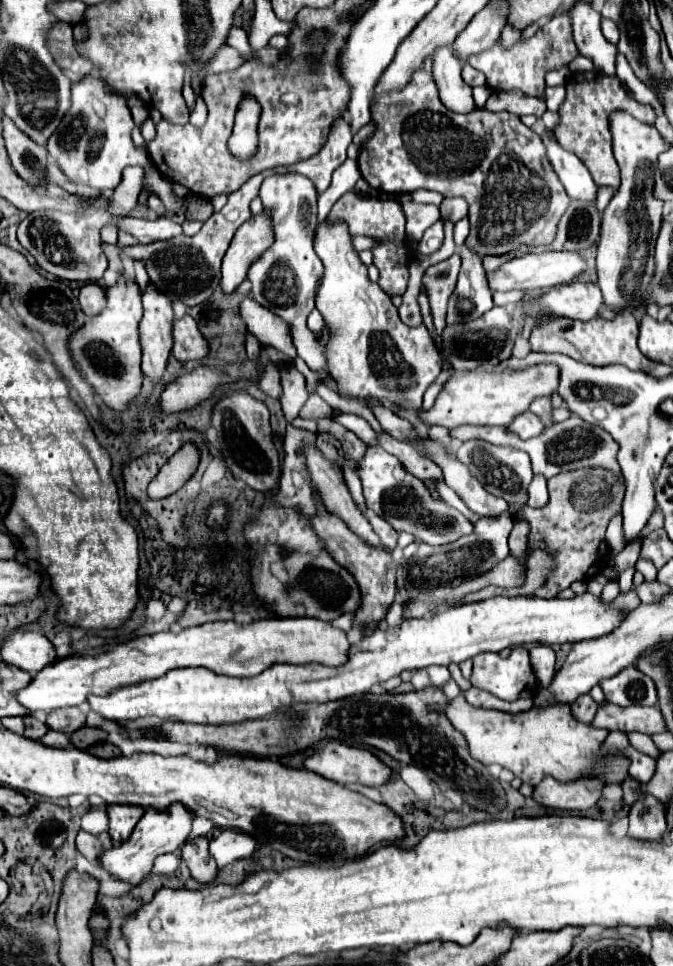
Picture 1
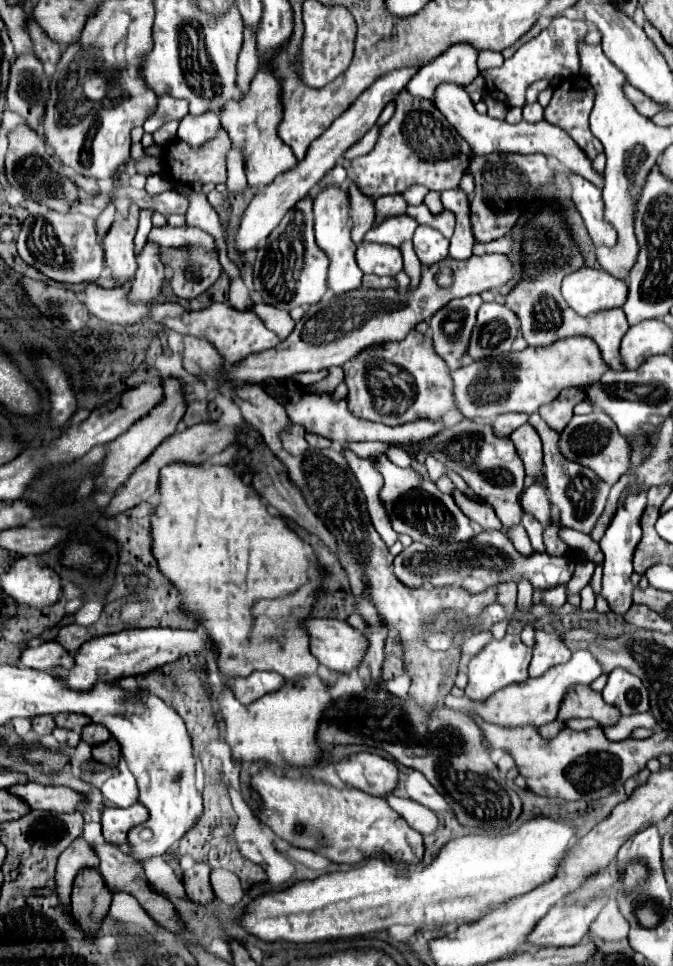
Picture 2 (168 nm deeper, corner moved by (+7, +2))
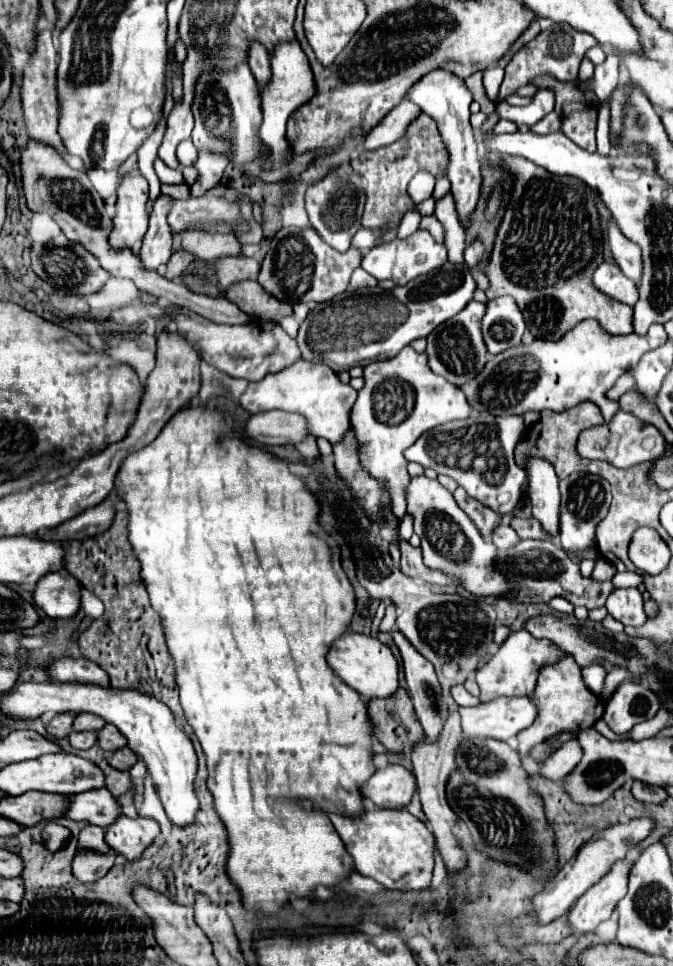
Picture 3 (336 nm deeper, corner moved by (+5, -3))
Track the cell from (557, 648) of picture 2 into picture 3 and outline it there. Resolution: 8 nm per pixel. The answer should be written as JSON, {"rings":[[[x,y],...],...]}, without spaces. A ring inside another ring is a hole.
{"rings":[[[564,657],[558,665],[548,665],[540,671],[532,699],[534,699],[534,705],[538,709],[538,717],[530,727],[526,727],[518,733],[520,757],[526,757],[534,745],[542,743],[544,739],[548,739],[552,735],[558,735],[562,731],[578,733],[582,729],[592,727],[604,713],[604,701],[600,697],[596,697],[584,685],[582,675],[580,675],[580,667],[572,657]]]}

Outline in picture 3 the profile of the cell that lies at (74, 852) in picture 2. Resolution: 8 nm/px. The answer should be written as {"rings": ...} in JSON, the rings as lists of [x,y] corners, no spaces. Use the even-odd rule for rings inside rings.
{"rings":[[[86,825],[80,831],[78,847],[80,849],[94,849],[98,853],[108,853],[110,851],[110,847],[104,841],[104,829],[102,827],[96,827],[96,825]]]}

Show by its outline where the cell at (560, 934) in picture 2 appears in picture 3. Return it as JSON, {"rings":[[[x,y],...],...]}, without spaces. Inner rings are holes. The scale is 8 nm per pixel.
{"rings":[[[618,859],[608,873],[576,901],[568,915],[572,933],[592,933],[602,921],[610,919],[614,907],[624,897],[632,865],[634,861],[630,859]]]}

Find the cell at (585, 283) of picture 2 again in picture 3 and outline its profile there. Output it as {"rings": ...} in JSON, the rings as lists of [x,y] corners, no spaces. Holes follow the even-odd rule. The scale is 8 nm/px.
{"rings":[[[602,263],[594,271],[594,285],[602,293],[608,293],[610,297],[614,297],[626,305],[634,305],[638,301],[636,283],[630,281],[622,273],[622,269],[618,269],[618,265],[614,265],[614,263]]]}

